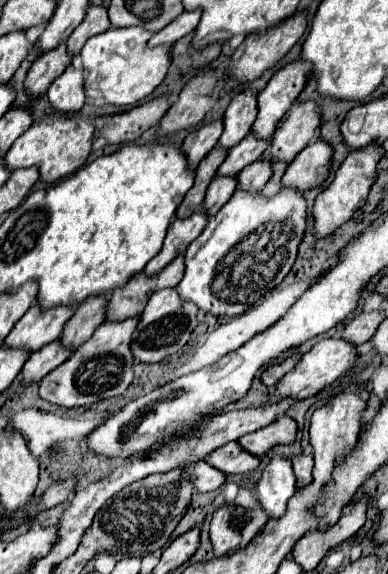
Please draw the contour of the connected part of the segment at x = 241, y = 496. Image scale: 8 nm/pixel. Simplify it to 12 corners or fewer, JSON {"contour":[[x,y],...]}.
{"contour":[[238,488],[214,510],[216,556],[244,548],[268,522],[256,490]]}

